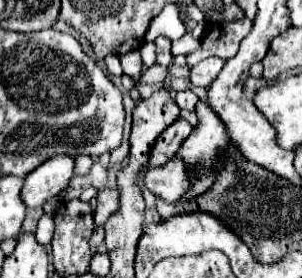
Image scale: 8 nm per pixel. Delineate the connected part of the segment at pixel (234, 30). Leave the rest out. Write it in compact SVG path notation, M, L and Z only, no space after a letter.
M249 19L230 21L224 25L214 25L201 39L201 45L196 51L187 55L187 67L191 69L200 61L216 55L227 61L238 51L238 45L252 28Z

